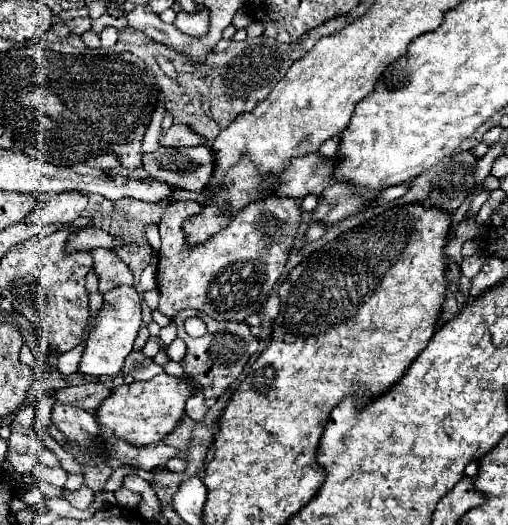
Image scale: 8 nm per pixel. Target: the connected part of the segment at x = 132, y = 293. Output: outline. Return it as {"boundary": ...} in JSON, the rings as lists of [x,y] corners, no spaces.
{"boundary":[[[114,287],[104,295],[104,305],[96,315],[96,323],[88,331],[88,339],[84,345],[84,353],[78,365],[78,371],[84,375],[100,377],[100,375],[116,375],[128,353],[132,351],[134,339],[142,325],[140,315],[140,295],[134,287]]]}

